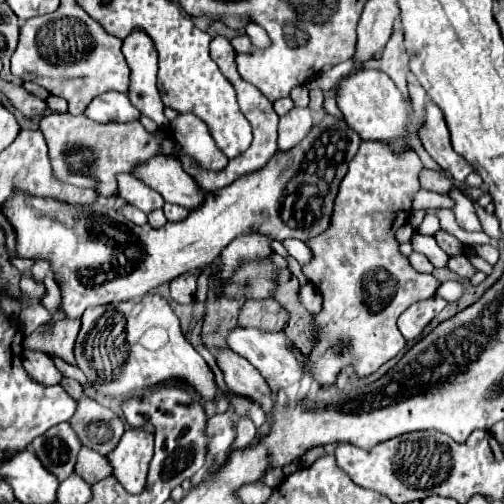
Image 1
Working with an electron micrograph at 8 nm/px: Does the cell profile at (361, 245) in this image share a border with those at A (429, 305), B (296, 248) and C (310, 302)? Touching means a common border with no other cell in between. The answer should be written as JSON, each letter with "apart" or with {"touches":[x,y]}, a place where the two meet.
{"A":{"touches":[405,310]},"B":{"touches":[311,251]},"C":{"touches":[320,295]}}

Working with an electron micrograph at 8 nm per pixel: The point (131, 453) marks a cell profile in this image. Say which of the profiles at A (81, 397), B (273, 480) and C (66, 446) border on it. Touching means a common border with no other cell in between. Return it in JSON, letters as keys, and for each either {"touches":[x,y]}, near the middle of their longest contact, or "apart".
{"A":{"touches":[119,440]},"B":"apart","C":"apart"}

